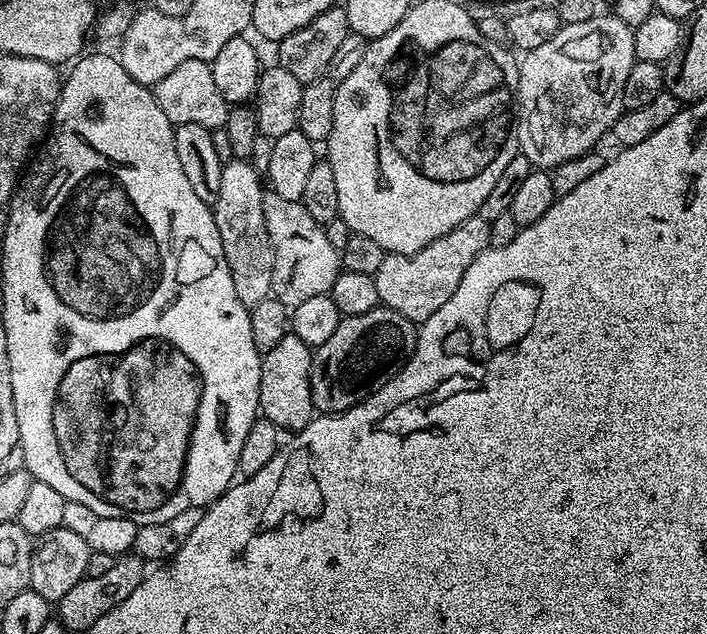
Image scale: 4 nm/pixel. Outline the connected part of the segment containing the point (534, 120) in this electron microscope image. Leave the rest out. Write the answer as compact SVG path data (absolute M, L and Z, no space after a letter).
M598 14L590 18L590 22L563 25L550 42L542 42L538 50L523 53L518 64L520 73L514 116L519 155L526 157L533 169L551 170L562 162L570 162L570 158L593 151L599 145L596 143L611 133L614 122L625 111L622 90L626 86L626 77L637 62L633 31L615 14Z

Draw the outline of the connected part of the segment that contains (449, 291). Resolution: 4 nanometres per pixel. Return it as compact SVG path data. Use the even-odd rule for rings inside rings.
M479 214L466 218L450 234L442 234L430 246L418 250L412 256L406 254L385 254L382 266L376 271L378 298L383 307L402 314L402 318L413 322L423 322L430 318L458 290L458 282L462 282L462 274L490 246L490 223Z

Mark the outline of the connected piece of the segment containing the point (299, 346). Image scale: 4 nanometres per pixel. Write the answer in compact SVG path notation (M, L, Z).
M289 334L278 342L278 346L263 353L260 361L260 412L263 419L274 422L277 428L288 434L300 432L314 415L310 390L312 353L313 349L307 344Z

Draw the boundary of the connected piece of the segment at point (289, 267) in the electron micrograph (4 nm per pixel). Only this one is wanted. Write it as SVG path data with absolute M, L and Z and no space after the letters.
M271 190L264 193L264 217L268 237L272 243L272 261L274 262L272 296L286 305L295 306L298 302L306 302L306 298L331 293L342 269L339 251L334 246L330 246L324 233L324 225L314 222L314 218L310 218L310 210L306 210L306 206L300 201L282 198L282 194Z

